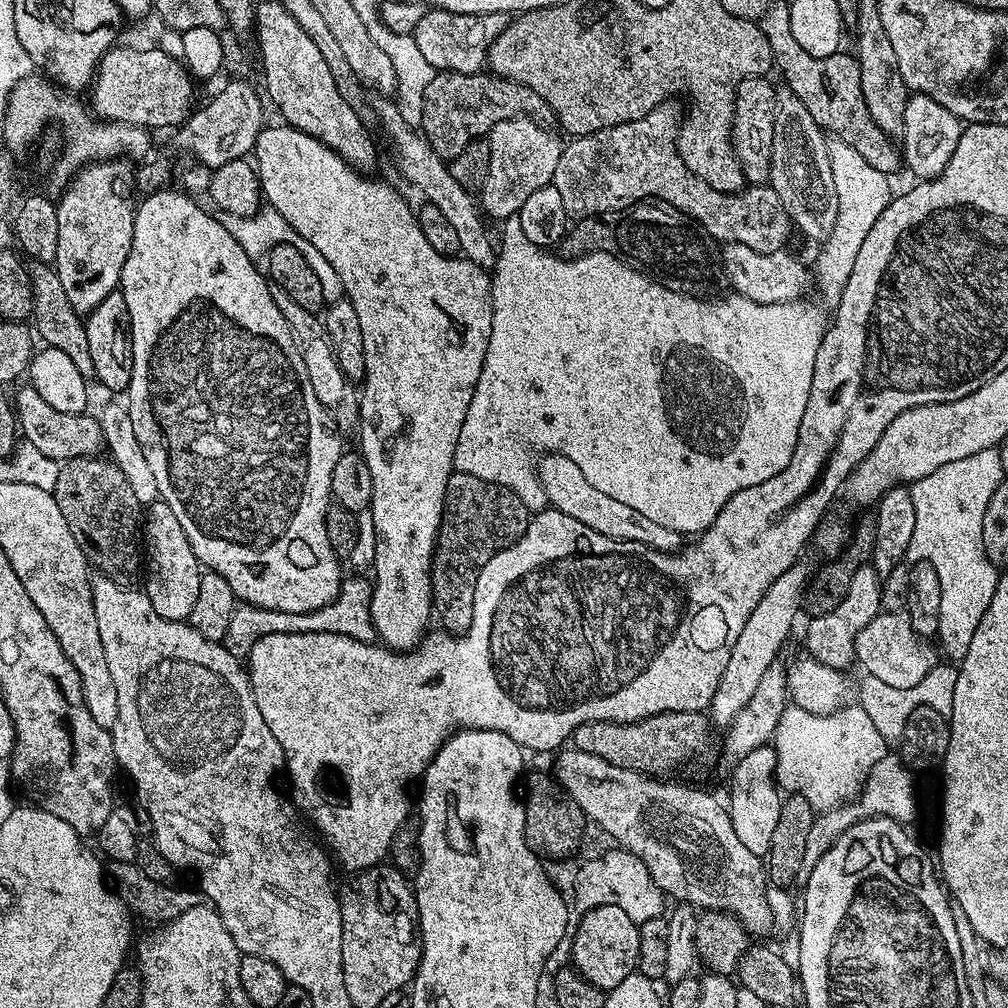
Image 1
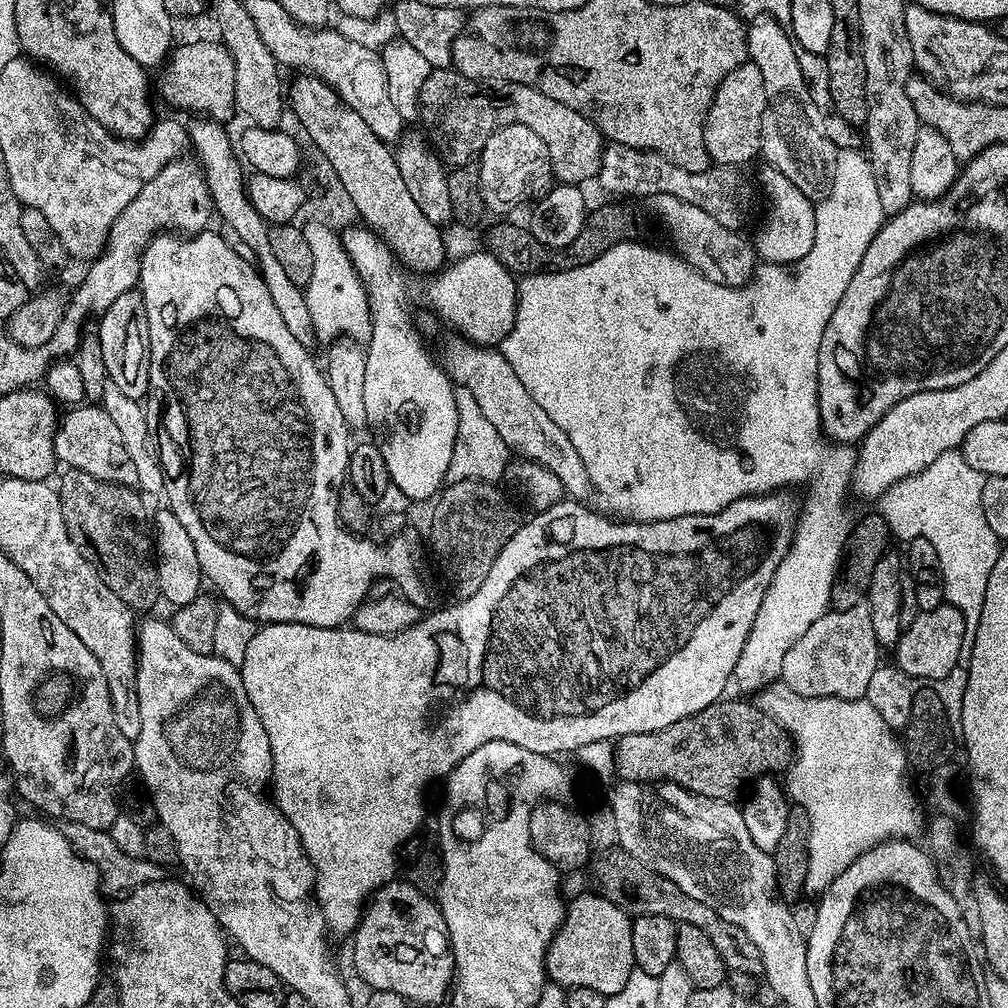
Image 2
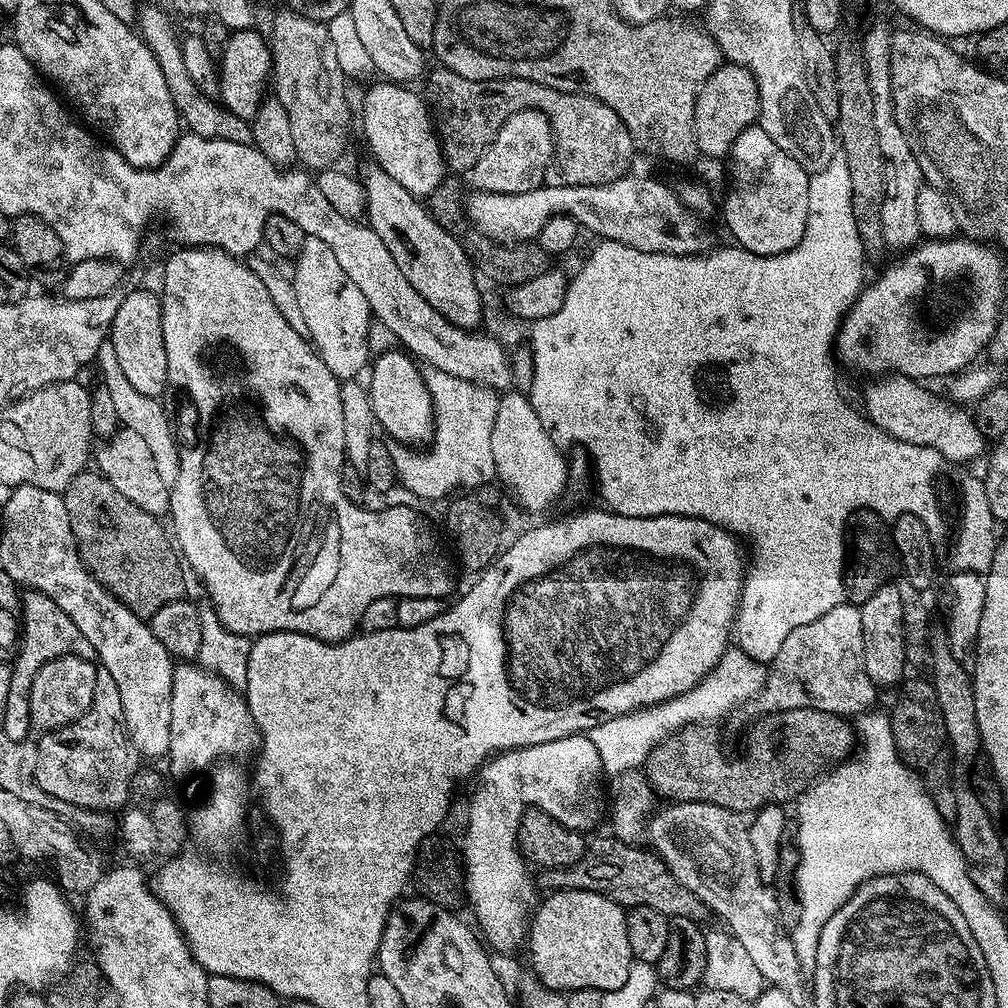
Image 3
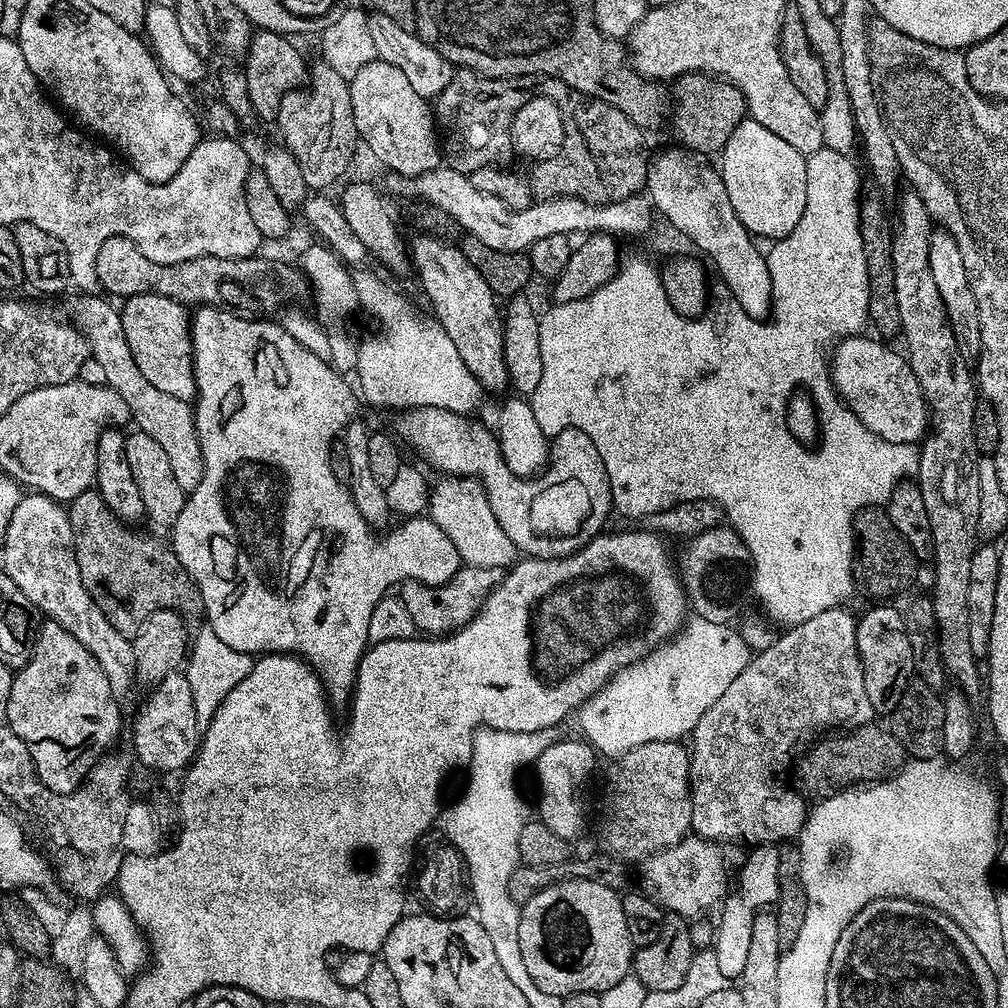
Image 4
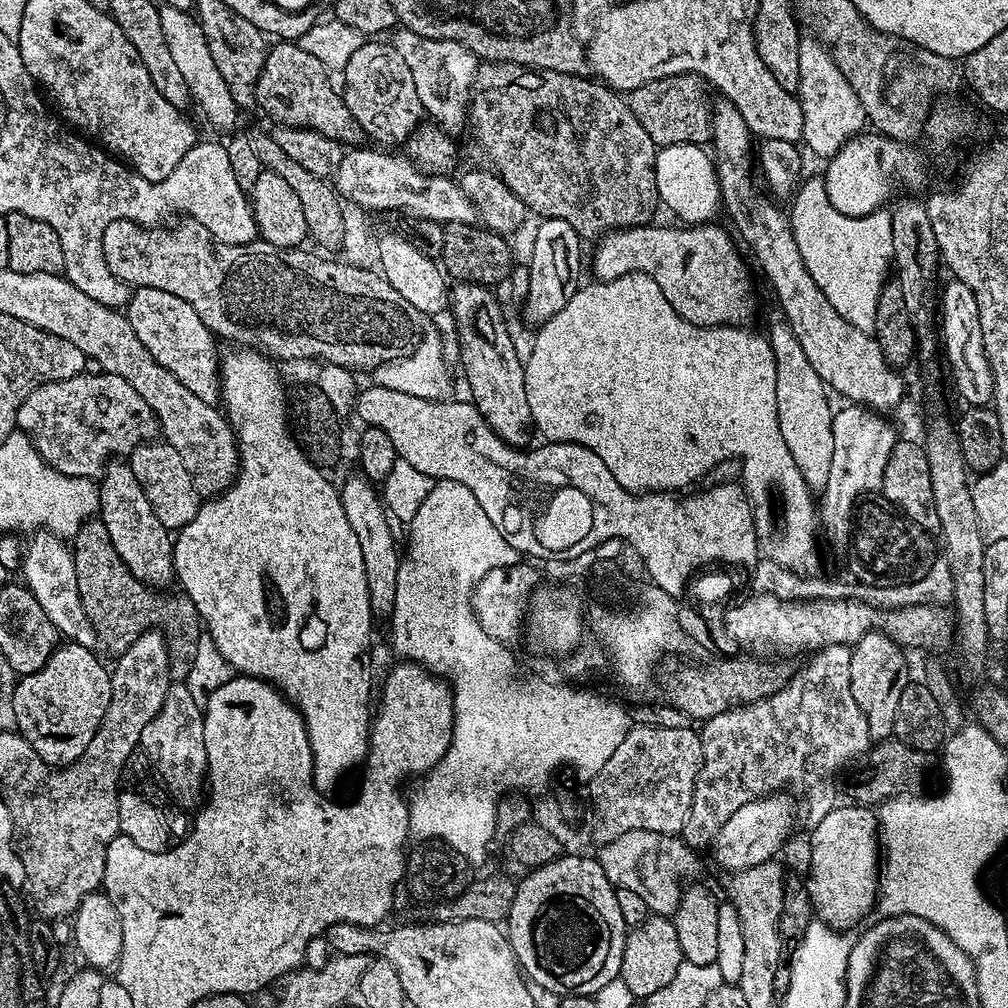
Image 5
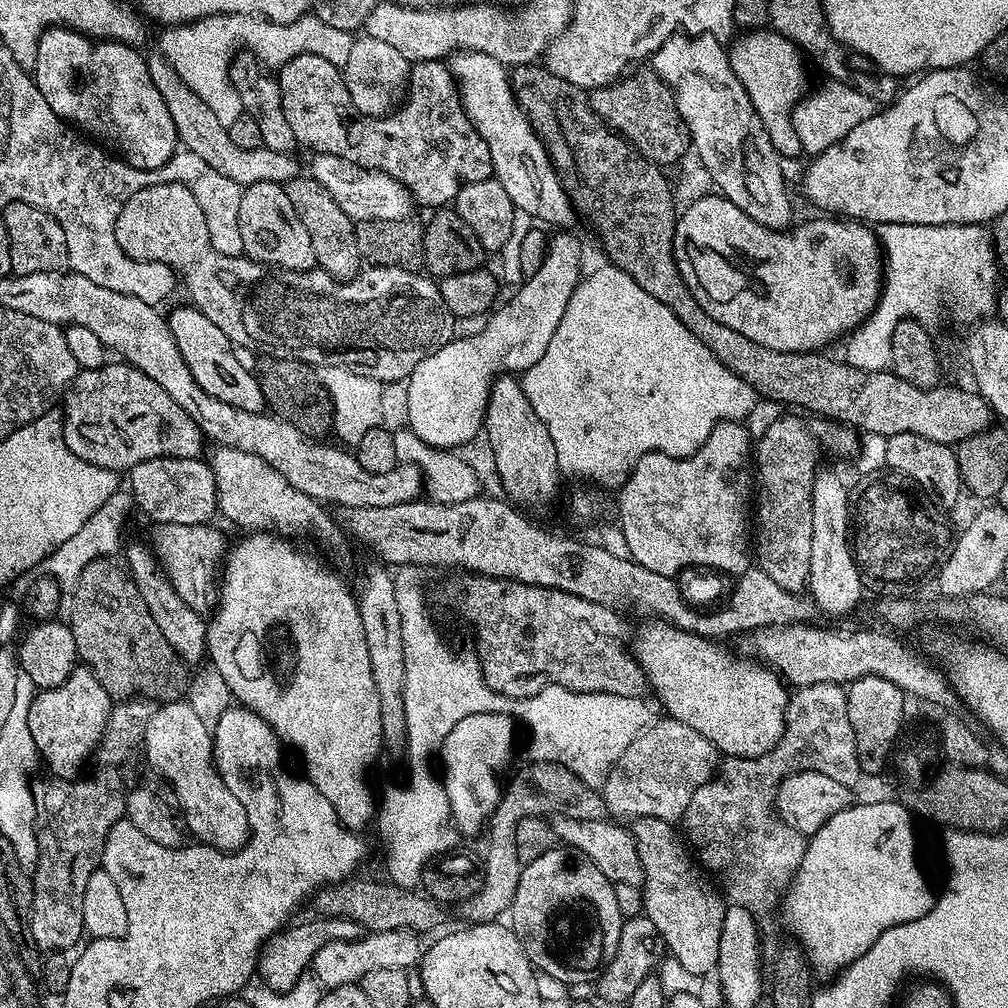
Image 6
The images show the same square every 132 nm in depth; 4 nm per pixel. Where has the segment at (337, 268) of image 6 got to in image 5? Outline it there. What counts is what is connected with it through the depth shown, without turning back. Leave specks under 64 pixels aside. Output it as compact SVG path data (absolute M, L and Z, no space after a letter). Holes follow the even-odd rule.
M264 132L251 133L248 141L261 165L267 171L278 174L278 178L282 178L290 186L290 190L294 190L294 194L298 194L298 202L302 202L302 215L306 218L309 237L313 241L316 239L324 248L339 249L343 242L343 218L339 209L341 199L333 185L323 176L310 174L310 170L306 170L300 163L294 162L294 158L289 158L283 152L280 141L275 135L267 136Z

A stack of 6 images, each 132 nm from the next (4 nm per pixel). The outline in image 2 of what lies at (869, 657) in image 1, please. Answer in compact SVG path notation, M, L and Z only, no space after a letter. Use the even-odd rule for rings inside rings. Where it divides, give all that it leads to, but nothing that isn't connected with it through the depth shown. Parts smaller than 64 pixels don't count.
M945 602L929 612L919 611L910 628L901 631L900 640L894 649L894 664L914 679L933 682L946 678L961 663L960 651L965 643L966 622L953 604Z

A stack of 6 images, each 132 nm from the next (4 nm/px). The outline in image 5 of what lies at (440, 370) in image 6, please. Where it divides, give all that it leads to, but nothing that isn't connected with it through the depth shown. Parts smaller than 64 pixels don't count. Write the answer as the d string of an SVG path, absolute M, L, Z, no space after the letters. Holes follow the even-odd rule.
M541 219L536 228L536 237L532 240L532 257L526 260L529 268L530 290L528 299L523 302L524 316L533 326L545 324L568 299L581 287L580 280L580 244L582 238L570 226L570 222Z

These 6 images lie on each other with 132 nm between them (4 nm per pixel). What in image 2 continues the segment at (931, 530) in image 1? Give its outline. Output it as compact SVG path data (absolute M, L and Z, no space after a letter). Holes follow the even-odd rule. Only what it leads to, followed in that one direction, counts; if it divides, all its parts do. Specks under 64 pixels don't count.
M959 450L943 452L927 468L899 480L878 498L878 514L888 523L893 537L901 536L904 542L920 536L934 546L938 554L938 580L944 590L944 599L962 614L966 622L966 637L975 636L978 618L982 618L982 602L986 599L986 582L990 570L998 562L1002 547L1000 537L986 526L982 514L982 490L986 477Z

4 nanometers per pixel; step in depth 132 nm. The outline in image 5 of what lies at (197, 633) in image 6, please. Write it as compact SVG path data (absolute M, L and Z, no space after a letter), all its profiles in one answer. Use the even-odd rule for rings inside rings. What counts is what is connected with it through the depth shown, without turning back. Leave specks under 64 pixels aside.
M113 458L104 465L98 480L100 489L100 507L98 519L106 526L106 534L110 534L110 542L114 542L114 550L126 562L130 574L138 578L149 588L167 589L168 583L176 580L176 571L172 561L173 537L162 522L154 514L154 506L150 506L150 498L146 498L146 490L142 490L142 482L134 478L131 463L124 458Z

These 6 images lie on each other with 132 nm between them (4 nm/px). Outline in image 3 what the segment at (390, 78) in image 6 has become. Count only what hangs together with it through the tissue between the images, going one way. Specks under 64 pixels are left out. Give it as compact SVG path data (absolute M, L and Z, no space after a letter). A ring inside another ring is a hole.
M380 82L376 84L364 96L364 140L368 143L368 148L372 151L371 159L398 186L410 190L410 194L417 198L427 198L436 187L446 179L446 165L444 162L444 151L440 149L440 138L436 135L432 117L429 113L427 103L420 100L411 92L411 87L400 82Z

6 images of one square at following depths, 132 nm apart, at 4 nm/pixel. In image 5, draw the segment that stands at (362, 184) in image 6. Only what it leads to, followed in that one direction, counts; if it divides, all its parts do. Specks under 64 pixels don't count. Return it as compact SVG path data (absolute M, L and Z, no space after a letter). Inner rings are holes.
M352 146L347 149L338 162L338 170L334 174L334 188L343 199L356 203L362 209L372 212L409 212L409 217L421 220L436 220L439 224L475 224L478 217L470 198L460 189L459 183L451 175L438 176L416 167L407 155L391 156L391 151L381 150L376 146Z

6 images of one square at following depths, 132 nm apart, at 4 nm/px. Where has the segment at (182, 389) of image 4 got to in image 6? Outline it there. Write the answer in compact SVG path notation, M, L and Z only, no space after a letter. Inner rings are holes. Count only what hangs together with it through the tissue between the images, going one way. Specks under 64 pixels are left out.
M195 306L187 307L174 309L172 313L167 313L166 319L190 374L194 374L194 382L198 382L206 394L220 398L222 402L230 402L230 406L238 406L238 410L261 411L265 407L264 395L253 369L247 368L236 357L237 349L232 341L222 334L222 330L218 330L218 326L214 326L214 322L210 322L210 318L206 318L206 314L199 312Z

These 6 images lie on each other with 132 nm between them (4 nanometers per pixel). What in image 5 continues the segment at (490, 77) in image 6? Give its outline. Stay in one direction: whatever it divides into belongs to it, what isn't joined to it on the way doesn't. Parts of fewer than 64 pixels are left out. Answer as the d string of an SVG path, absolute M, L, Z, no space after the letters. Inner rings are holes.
M401 27L391 33L390 43L393 48L398 50L398 54L402 54L402 62L406 62L410 75L414 77L414 90L418 90L418 102L424 108L425 113L437 125L443 126L445 129L453 130L452 128L460 128L463 124L465 127L466 121L470 116L470 89L472 81L478 72L476 55L466 46L462 46L453 40L426 38L425 36L414 34L409 28L405 27Z

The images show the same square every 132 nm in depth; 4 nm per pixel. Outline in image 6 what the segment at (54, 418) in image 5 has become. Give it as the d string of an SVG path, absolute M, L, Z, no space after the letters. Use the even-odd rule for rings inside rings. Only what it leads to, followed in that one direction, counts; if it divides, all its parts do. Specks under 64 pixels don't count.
M107 362L98 369L77 371L62 396L62 423L66 446L78 458L117 474L155 456L177 456L187 460L201 455L205 437L200 428L142 370L127 362Z

